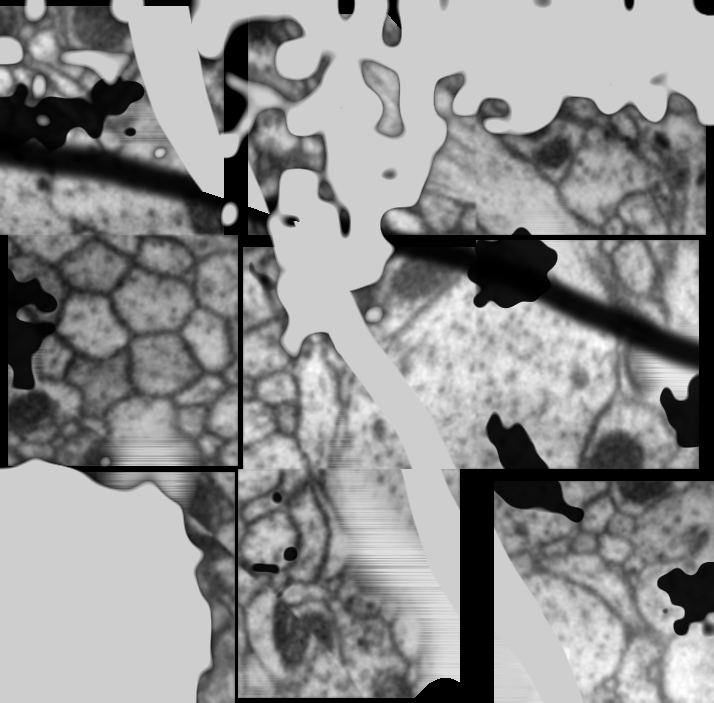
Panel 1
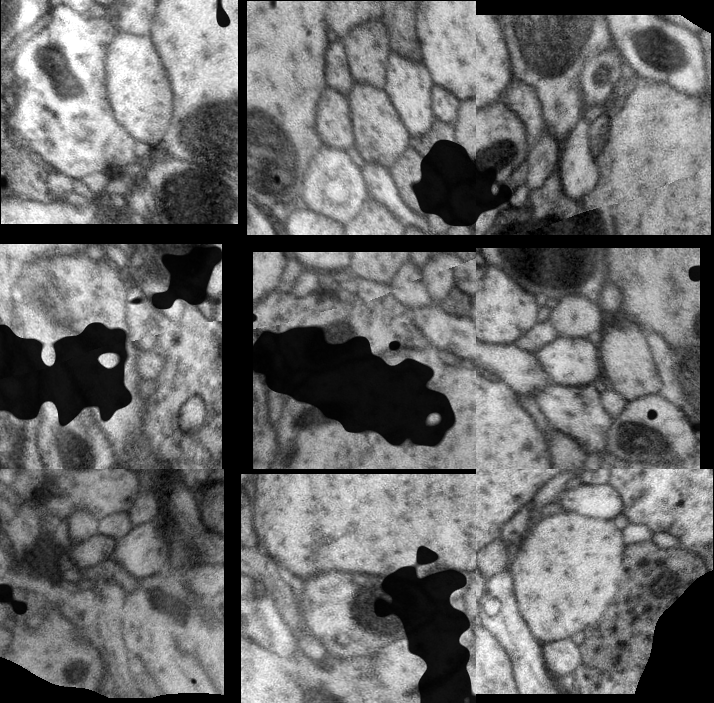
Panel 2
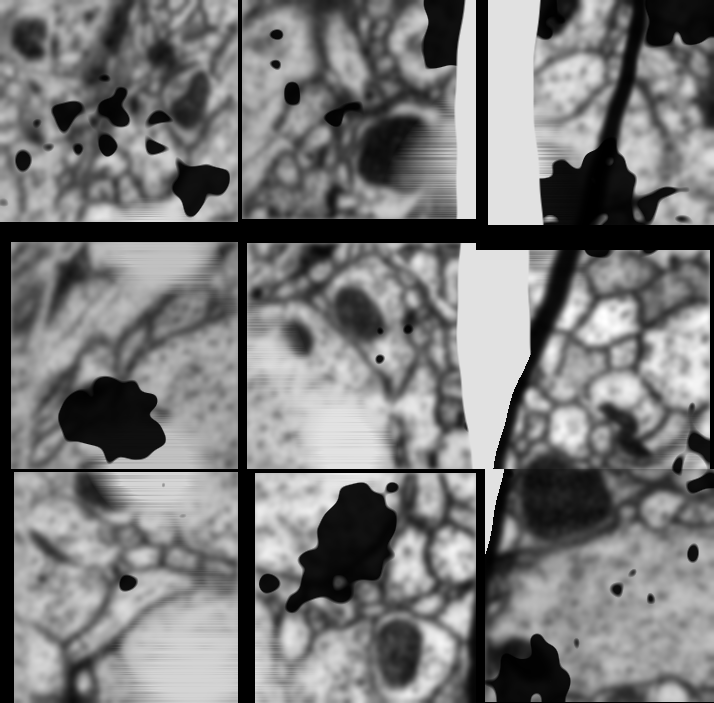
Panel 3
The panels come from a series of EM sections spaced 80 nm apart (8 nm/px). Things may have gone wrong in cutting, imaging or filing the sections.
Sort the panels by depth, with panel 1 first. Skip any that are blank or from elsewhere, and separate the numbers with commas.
1, 3, 2

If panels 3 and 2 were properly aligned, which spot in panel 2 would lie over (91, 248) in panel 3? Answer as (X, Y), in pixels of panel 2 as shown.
(125, 576)

